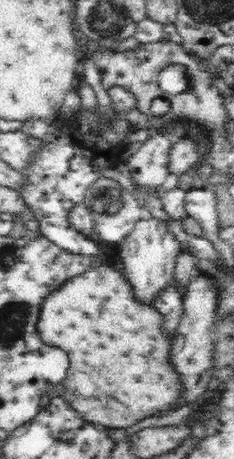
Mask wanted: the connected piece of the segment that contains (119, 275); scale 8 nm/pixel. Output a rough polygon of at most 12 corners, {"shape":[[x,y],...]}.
{"shape":[[119,265],[41,304],[69,354],[64,397],[132,428],[184,395],[173,336]]}

